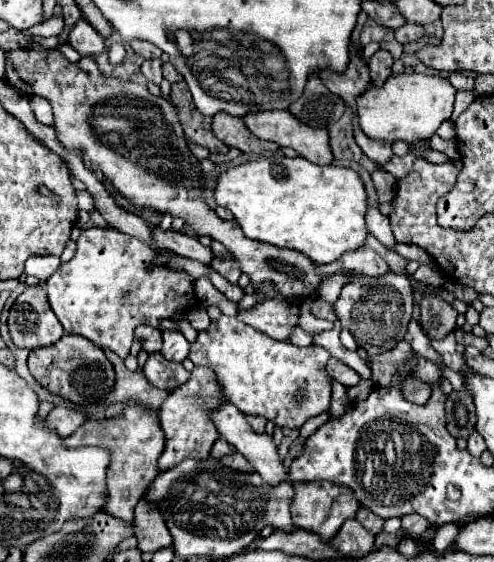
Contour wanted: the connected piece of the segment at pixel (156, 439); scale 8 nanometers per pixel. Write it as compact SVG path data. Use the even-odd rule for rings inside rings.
M132 401L126 405L124 413L116 419L100 419L100 421L86 421L74 435L62 439L62 445L68 449L80 445L98 445L110 451L110 465L106 469L108 479L108 493L104 497L104 509L124 521L134 519L134 507L138 499L144 495L148 485L156 479L156 459L164 451L164 433L158 423L158 415L154 411L144 409L142 405L134 405Z

